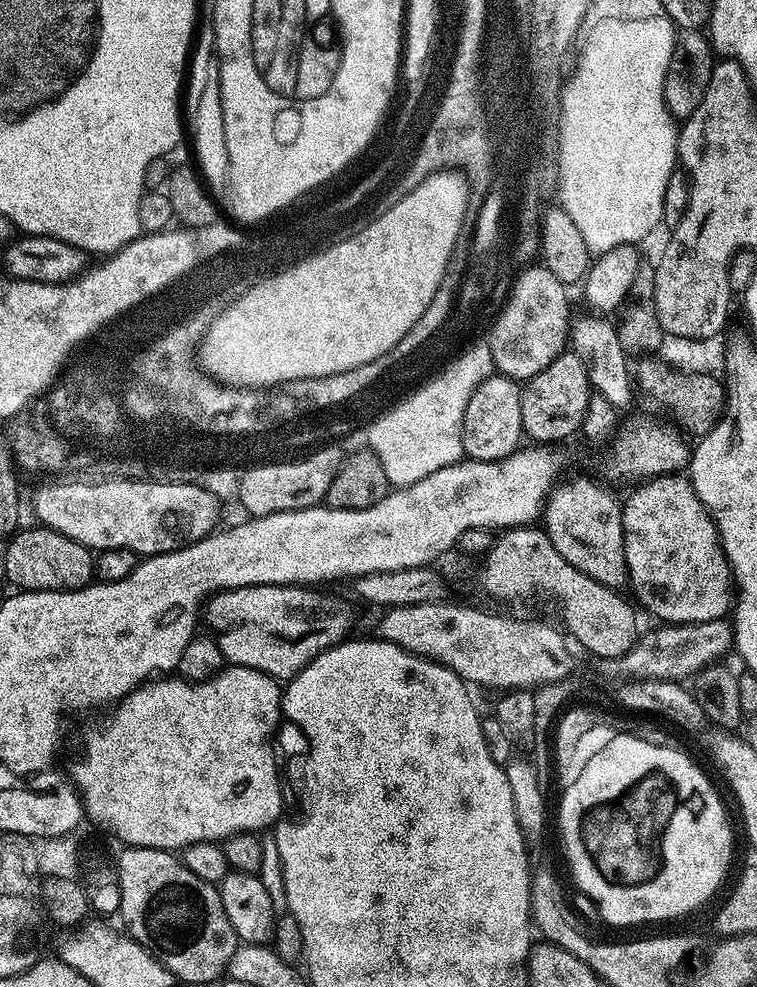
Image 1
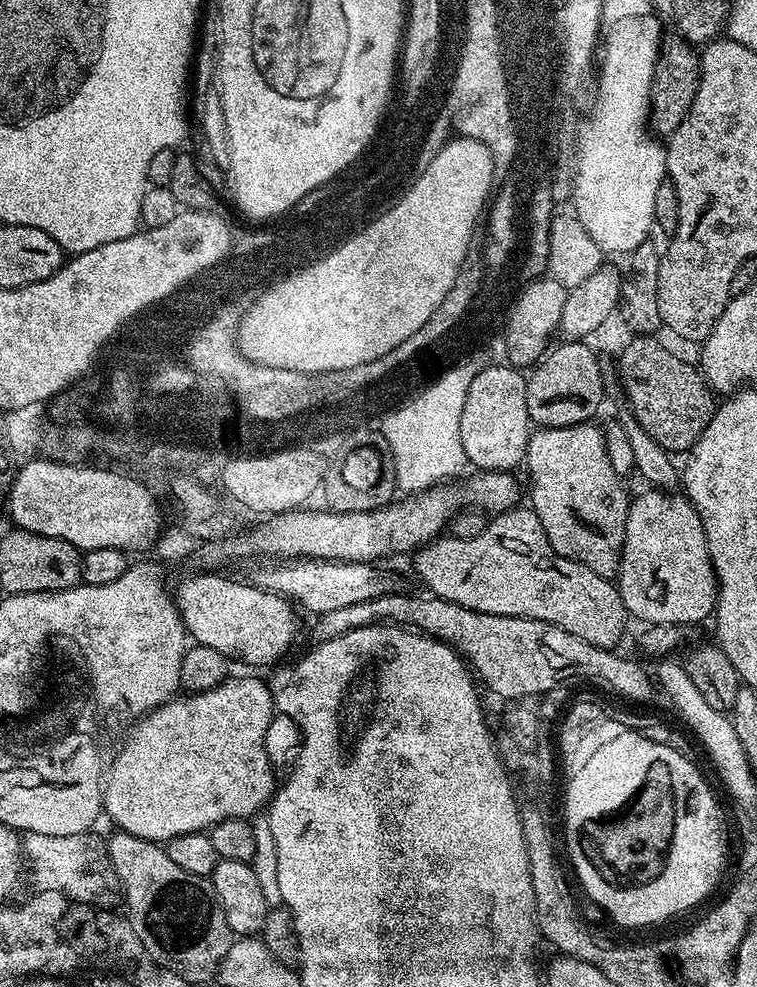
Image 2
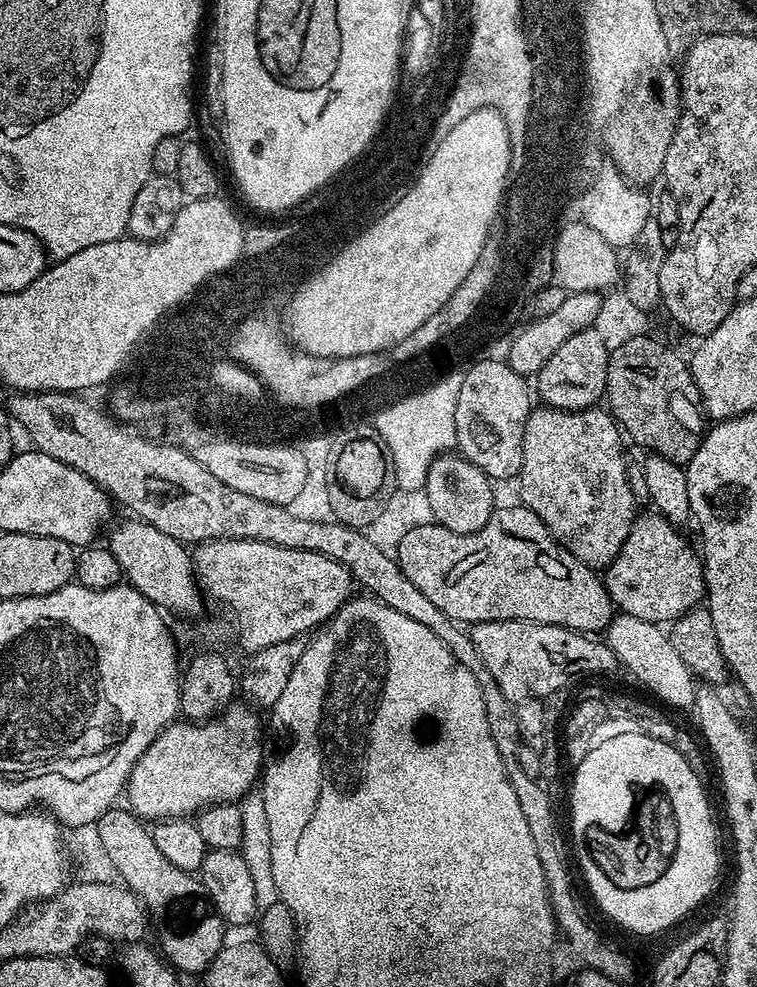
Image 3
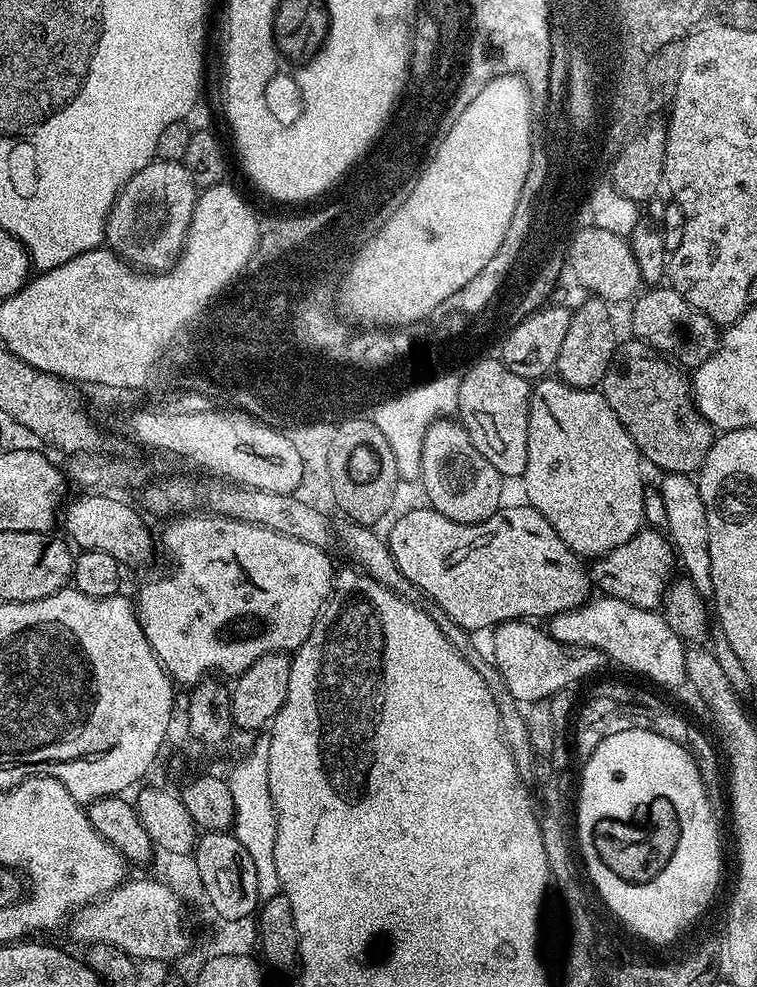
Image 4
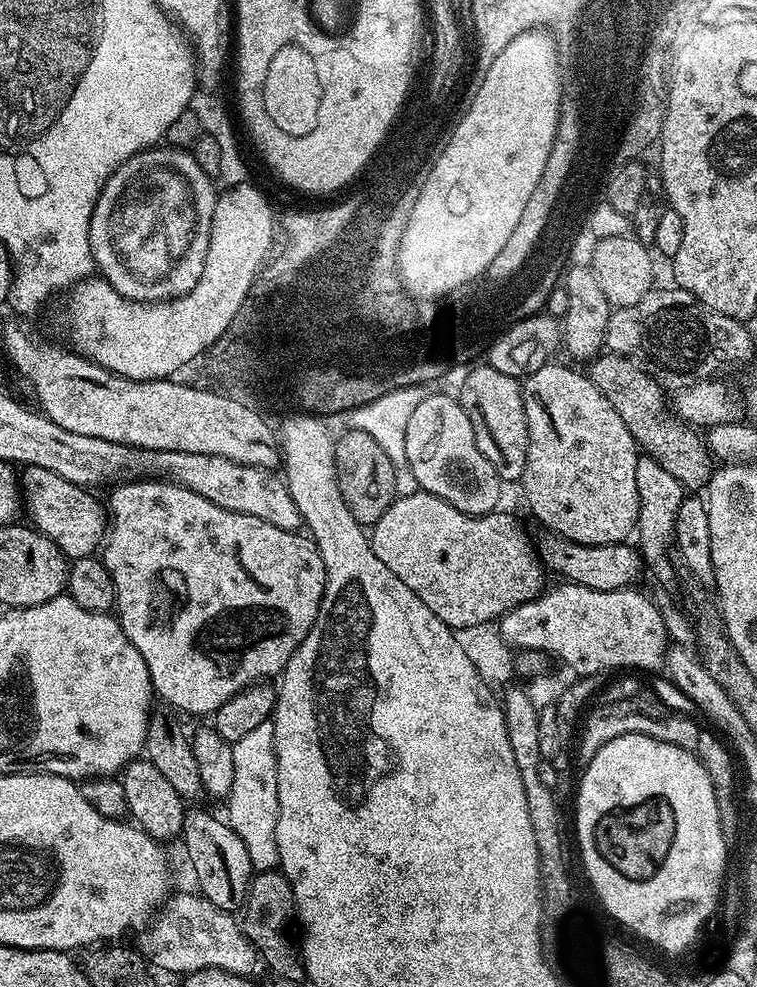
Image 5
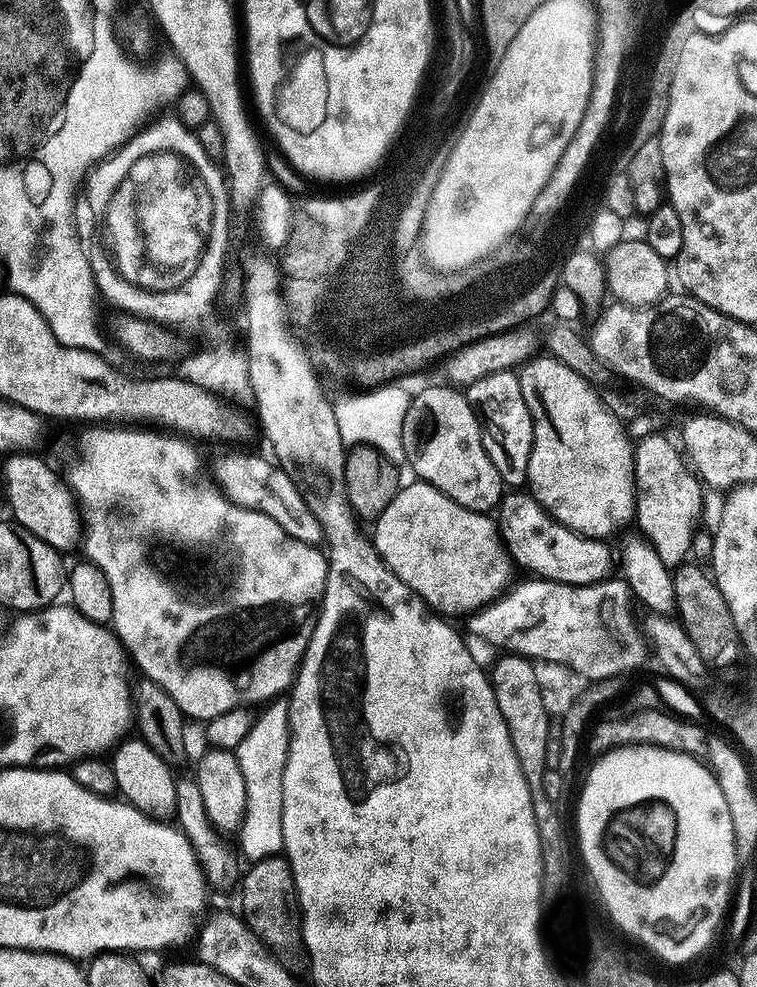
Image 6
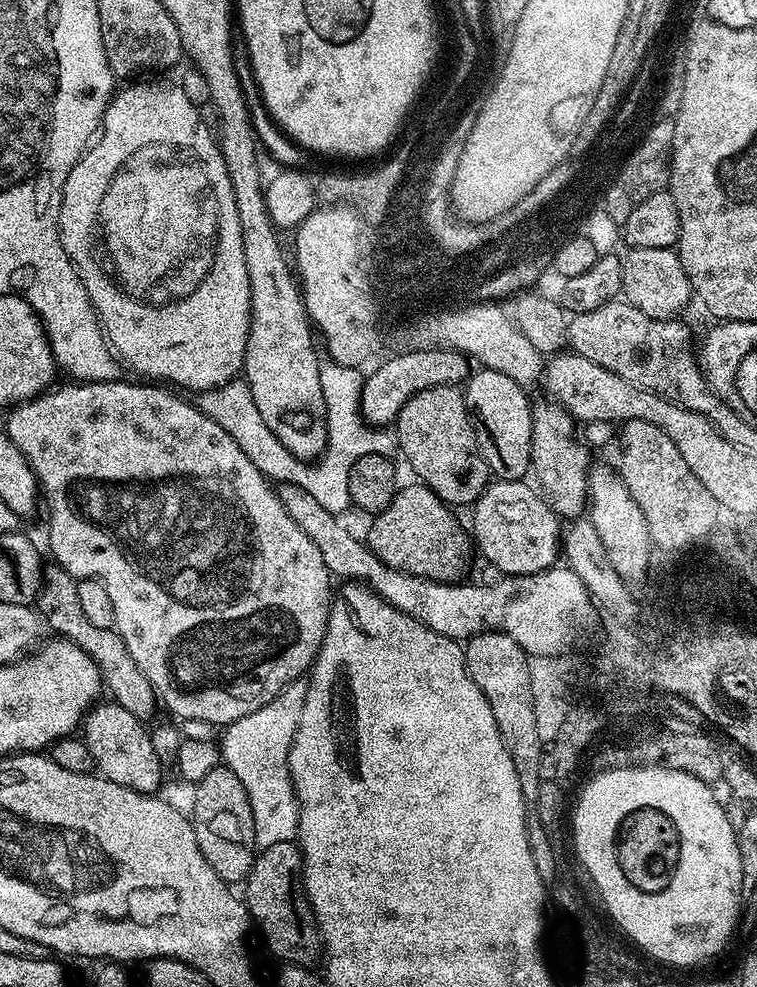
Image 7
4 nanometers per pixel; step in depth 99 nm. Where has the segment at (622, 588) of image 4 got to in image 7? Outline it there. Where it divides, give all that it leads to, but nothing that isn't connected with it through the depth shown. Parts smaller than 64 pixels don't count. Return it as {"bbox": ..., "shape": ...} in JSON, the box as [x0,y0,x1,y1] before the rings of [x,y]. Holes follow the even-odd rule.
{"bbox":[470,480,562,578],"shape":[[[496,480],[489,483],[484,492],[477,497],[471,509],[473,512],[470,532],[474,537],[474,544],[479,555],[481,552],[498,571],[504,572],[500,574],[508,578],[535,576],[537,572],[547,572],[557,563],[558,549],[562,544],[562,528],[556,525],[558,523],[556,513],[546,503],[543,495],[531,483],[529,484],[524,480]]]}

